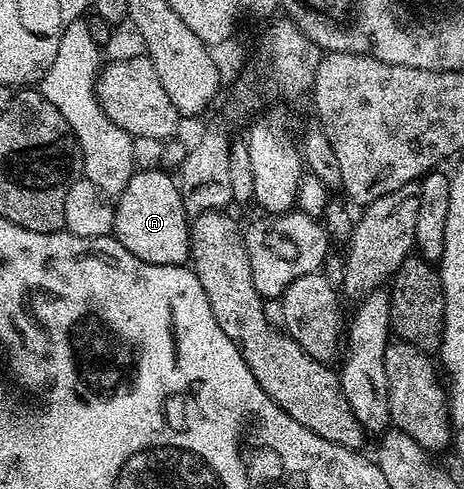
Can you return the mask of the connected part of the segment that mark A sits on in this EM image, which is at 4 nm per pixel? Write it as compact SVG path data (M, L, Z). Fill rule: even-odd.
M139 169L131 176L124 192L116 198L112 234L132 256L148 264L180 266L190 258L191 219L179 183L162 170Z

